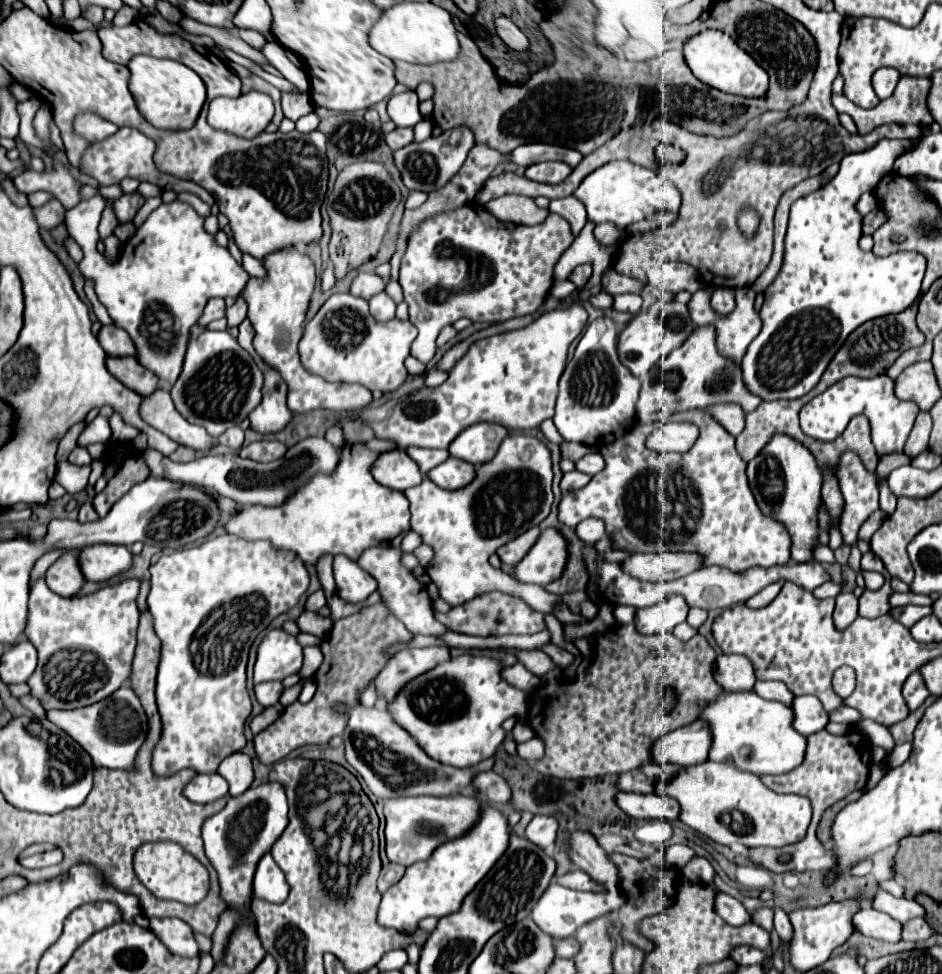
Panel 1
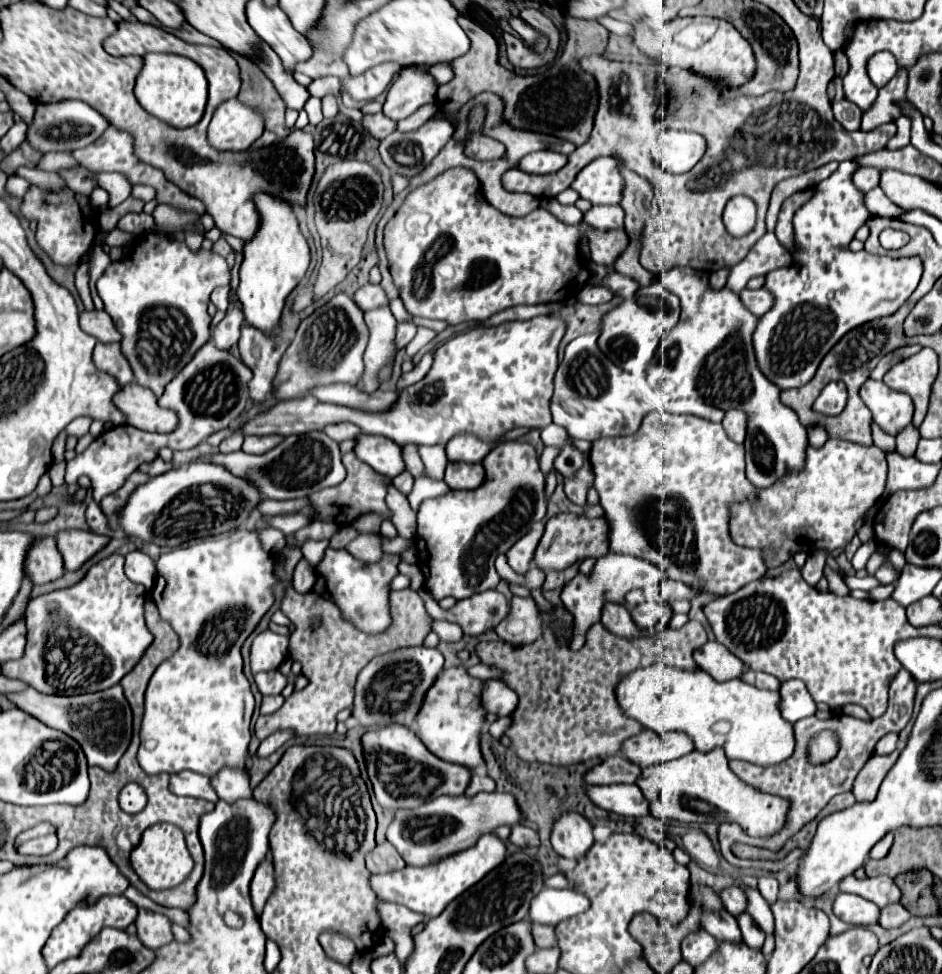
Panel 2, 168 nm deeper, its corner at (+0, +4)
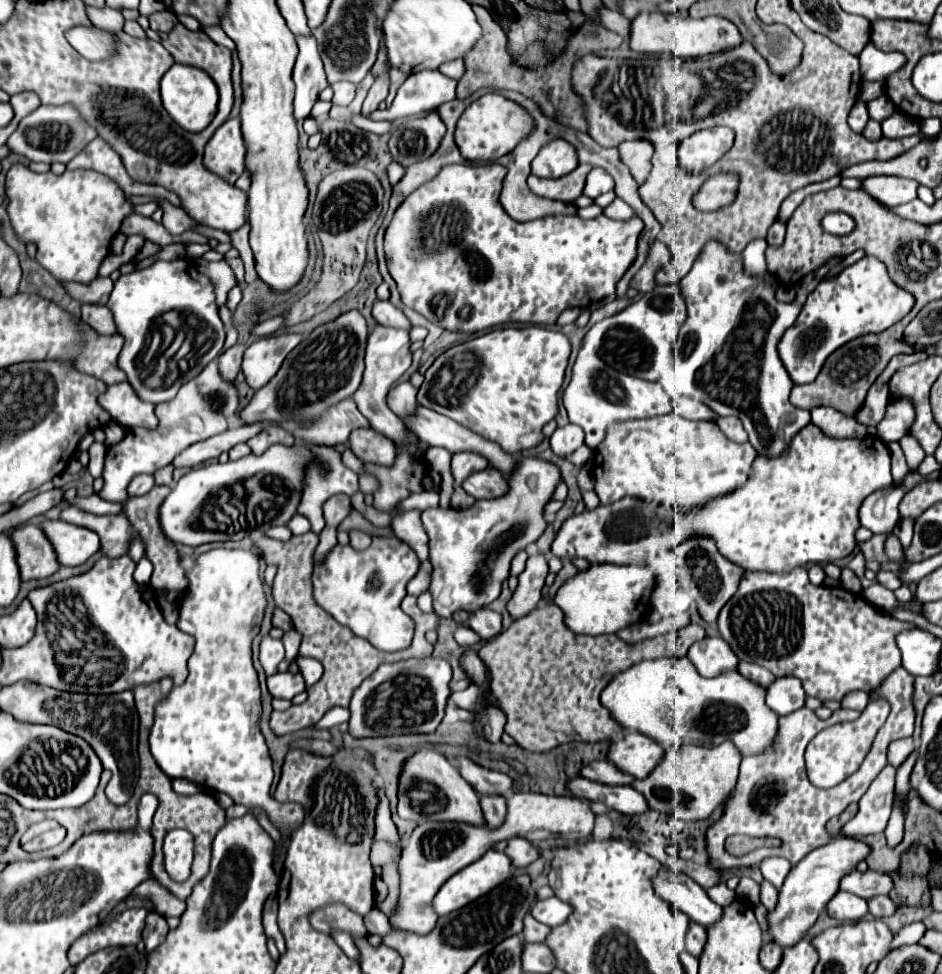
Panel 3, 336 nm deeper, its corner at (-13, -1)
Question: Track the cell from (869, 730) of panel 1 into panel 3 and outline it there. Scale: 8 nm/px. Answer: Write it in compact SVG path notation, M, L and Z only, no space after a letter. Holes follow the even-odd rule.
M853 691L853 693L847 693L847 695L841 699L841 707L863 711L863 709L867 707L867 693L865 693L865 691Z

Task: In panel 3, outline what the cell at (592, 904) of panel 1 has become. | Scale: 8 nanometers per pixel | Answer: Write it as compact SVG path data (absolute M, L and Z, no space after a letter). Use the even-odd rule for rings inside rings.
M551 897L551 899L543 899L543 901L537 901L531 909L531 915L539 921L539 923L545 923L549 927L555 927L555 925L561 925L563 921L567 921L567 917L571 915L571 907L563 901L559 901L557 897Z

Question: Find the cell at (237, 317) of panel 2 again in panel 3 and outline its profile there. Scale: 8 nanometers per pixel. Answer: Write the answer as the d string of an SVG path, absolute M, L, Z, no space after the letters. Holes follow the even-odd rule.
M233 345L219 357L219 367L221 367L221 377L225 381L235 381L237 373L241 371L241 357L243 357L245 347L243 345Z

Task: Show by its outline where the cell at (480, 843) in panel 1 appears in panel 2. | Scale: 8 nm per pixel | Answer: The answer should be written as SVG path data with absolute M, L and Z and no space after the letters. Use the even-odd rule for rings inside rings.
M488 832L488 834L480 836L480 840L472 848L446 856L446 858L440 858L440 860L434 860L432 864L426 864L422 868L406 866L396 872L376 874L376 876L372 876L372 888L384 902L400 904L414 912L424 914L426 918L434 918L456 896L460 896L464 890L468 890L470 886L480 882L490 870L494 870L504 860L504 856L506 856L506 844L494 832Z

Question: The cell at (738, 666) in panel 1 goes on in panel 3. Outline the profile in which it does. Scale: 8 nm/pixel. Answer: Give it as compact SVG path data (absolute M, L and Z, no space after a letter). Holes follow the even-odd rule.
M717 635L717 637L705 637L689 647L687 657L695 665L695 669L703 677L715 677L721 671L737 669L739 659L731 651L731 647Z

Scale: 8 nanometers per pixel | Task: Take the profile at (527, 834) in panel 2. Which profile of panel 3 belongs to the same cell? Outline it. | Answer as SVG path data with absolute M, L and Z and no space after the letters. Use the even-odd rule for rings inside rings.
M523 837L509 839L503 853L507 853L507 857L511 857L513 867L527 867L527 865L531 865L539 857L535 847L527 839L523 839Z

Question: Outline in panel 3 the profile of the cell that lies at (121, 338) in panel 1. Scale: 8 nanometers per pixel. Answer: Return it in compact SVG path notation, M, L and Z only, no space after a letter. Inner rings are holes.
M81 305L81 319L91 325L99 335L113 335L113 315L105 305Z

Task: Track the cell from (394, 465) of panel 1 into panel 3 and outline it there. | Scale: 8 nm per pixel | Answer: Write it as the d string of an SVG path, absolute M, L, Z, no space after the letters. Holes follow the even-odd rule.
M353 429L349 435L351 451L363 463L377 463L377 465L393 465L395 461L395 445L385 435L373 429Z

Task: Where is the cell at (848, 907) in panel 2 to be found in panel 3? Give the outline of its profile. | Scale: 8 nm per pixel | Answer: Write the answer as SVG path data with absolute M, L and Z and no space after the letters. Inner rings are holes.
M837 891L833 901L829 901L829 905L825 907L827 915L847 923L847 921L859 921L861 917L865 917L869 913L867 909L867 901L853 895L853 893L845 893L845 891Z

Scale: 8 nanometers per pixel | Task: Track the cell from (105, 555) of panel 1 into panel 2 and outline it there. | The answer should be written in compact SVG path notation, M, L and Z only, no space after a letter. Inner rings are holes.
M84 530L60 532L58 548L64 556L64 568L70 572L78 570L86 560L98 554L108 542L110 542L110 536L102 536L94 532L84 532Z

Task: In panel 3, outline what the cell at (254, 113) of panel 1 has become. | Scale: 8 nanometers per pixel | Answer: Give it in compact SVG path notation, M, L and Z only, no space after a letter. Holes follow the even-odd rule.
M239 119L225 121L205 145L205 167L223 181L235 183L245 171L245 143Z

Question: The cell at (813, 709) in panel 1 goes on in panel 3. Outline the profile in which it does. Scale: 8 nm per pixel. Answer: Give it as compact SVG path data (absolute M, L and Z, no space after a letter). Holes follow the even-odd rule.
M777 677L773 685L767 687L767 705L777 715L793 713L805 705L805 691L797 677Z

